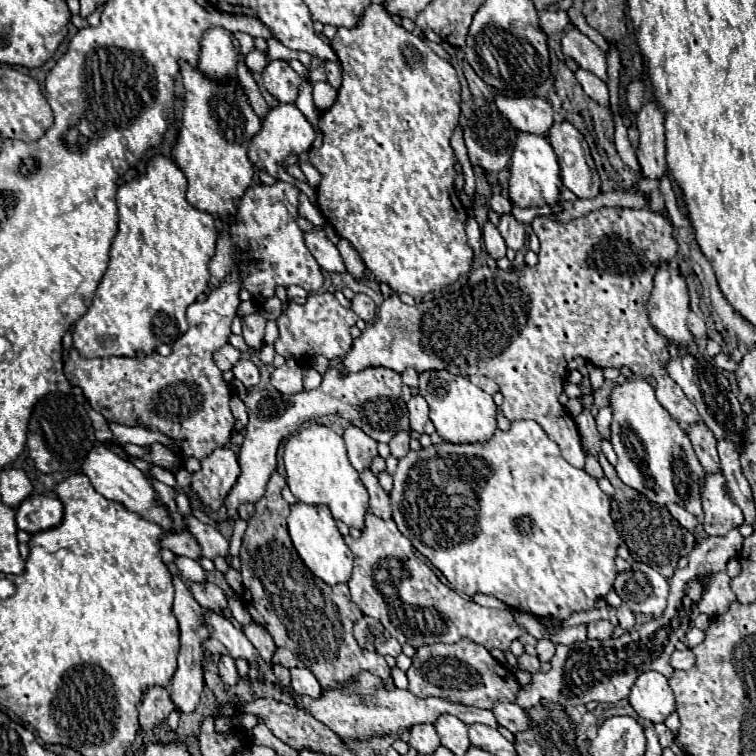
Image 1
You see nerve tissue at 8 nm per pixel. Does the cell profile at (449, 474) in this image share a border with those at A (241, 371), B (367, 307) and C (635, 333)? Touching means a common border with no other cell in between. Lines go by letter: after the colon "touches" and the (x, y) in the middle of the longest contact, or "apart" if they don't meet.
A: apart
B: apart
C: touches (550, 439)

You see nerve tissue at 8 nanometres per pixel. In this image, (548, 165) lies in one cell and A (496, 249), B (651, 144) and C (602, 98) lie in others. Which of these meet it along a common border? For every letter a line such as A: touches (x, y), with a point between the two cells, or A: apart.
A: apart
B: apart
C: apart

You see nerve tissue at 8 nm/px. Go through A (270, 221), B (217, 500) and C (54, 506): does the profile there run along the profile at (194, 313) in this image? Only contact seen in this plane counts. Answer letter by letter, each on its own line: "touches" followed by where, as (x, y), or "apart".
A: touches (223, 282)
B: touches (213, 450)
C: apart

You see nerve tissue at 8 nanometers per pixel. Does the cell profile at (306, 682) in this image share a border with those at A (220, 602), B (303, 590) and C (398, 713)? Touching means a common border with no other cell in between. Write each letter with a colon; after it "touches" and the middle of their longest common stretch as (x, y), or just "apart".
A: apart
B: touches (313, 675)
C: touches (306, 695)

